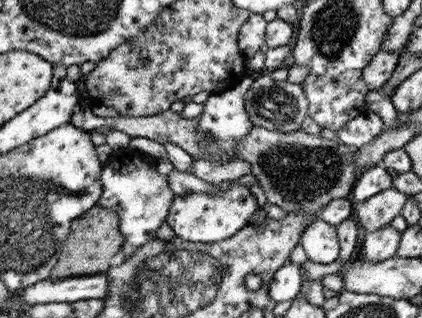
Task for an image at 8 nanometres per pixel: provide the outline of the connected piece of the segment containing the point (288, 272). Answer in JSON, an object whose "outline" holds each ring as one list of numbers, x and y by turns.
{"outline":[[287,262,279,268,268,285,268,296,274,302,288,302,303,292,306,281,301,273,301,264]]}

